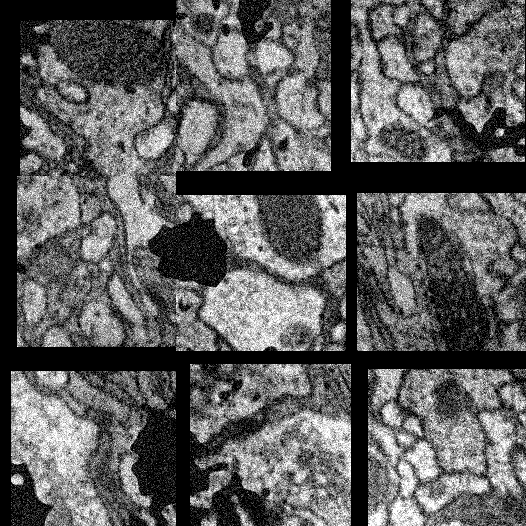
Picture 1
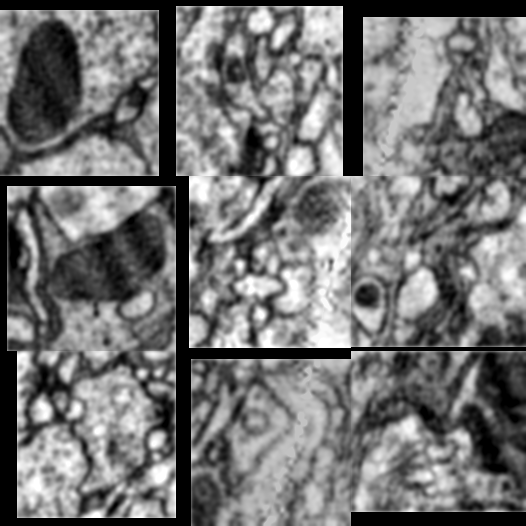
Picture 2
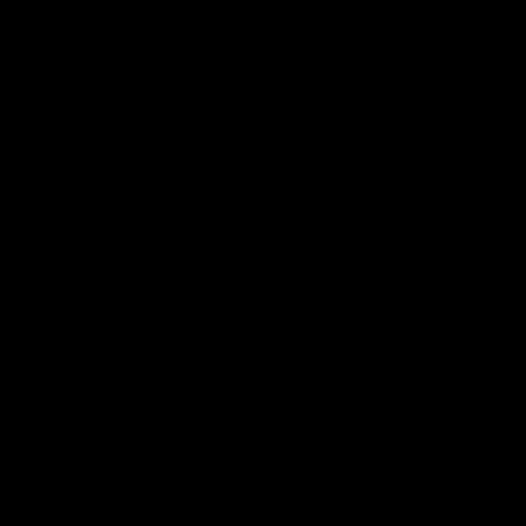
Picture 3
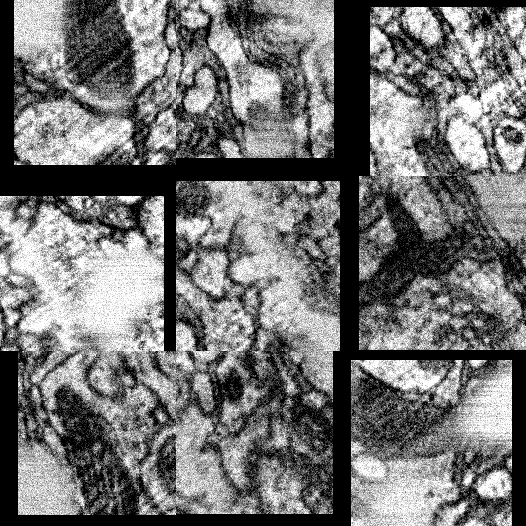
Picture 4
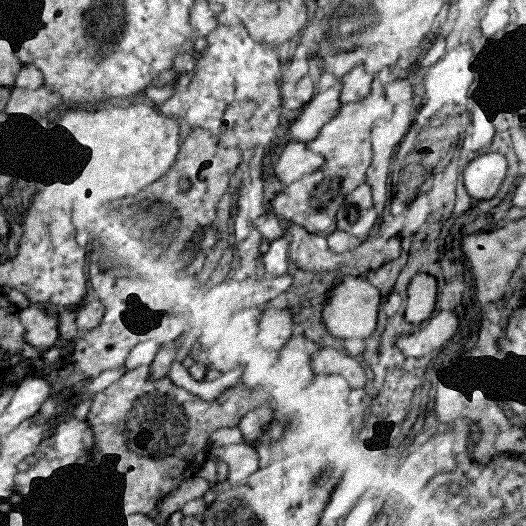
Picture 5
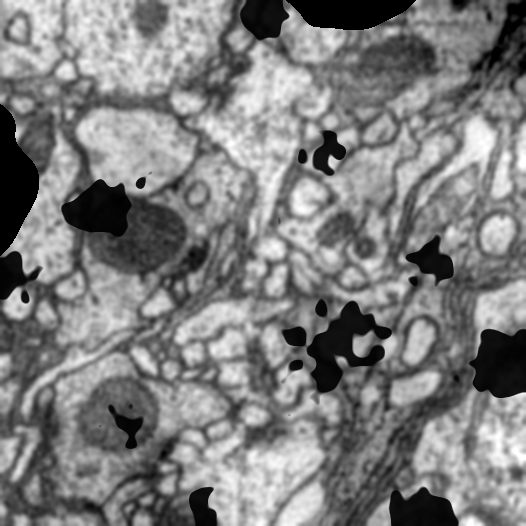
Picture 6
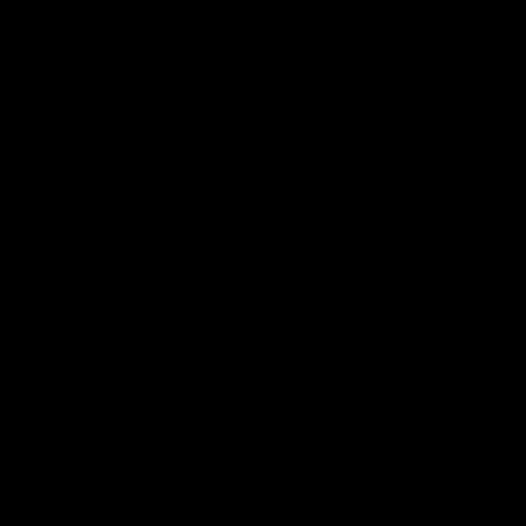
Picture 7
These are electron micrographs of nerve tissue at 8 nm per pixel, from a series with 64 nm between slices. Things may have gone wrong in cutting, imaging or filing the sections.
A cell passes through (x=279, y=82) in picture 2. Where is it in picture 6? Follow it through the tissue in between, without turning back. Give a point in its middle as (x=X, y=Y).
(x=330, y=123)

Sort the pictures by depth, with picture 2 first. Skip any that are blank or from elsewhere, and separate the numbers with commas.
2, 4, 1, 5, 6

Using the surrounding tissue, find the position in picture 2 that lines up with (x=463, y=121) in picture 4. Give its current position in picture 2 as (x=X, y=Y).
(x=415, y=276)

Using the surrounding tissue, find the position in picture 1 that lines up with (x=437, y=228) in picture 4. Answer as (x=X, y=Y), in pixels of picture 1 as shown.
(x=287, y=380)

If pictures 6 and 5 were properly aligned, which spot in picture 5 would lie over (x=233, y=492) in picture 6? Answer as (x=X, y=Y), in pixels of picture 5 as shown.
(x=277, y=485)

